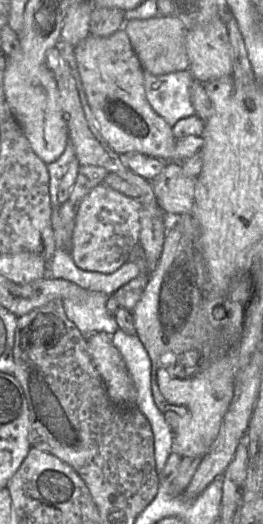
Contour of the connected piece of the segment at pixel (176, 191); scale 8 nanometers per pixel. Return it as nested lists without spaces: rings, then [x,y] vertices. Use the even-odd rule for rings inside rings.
[[[166,162],[163,170],[149,182],[167,215],[192,214],[196,178],[187,176],[180,162]]]

